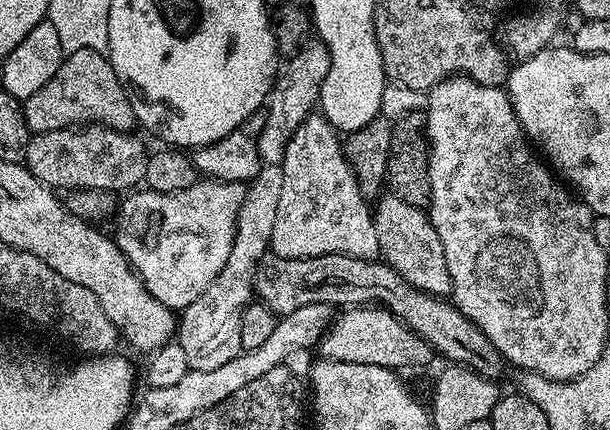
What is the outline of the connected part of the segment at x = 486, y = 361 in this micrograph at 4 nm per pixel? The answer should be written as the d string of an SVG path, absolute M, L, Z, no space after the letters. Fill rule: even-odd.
M322 253L316 257L288 255L264 257L255 272L254 296L268 305L279 317L297 311L297 307L309 307L311 303L325 303L332 307L382 307L387 309L397 320L405 323L421 339L425 339L436 354L444 357L444 362L452 365L464 365L465 368L480 373L483 377L498 378L498 373L505 368L502 355L489 343L487 336L475 326L467 316L450 300L434 297L432 293L421 291L411 286L392 266L379 259L353 257L350 253Z

